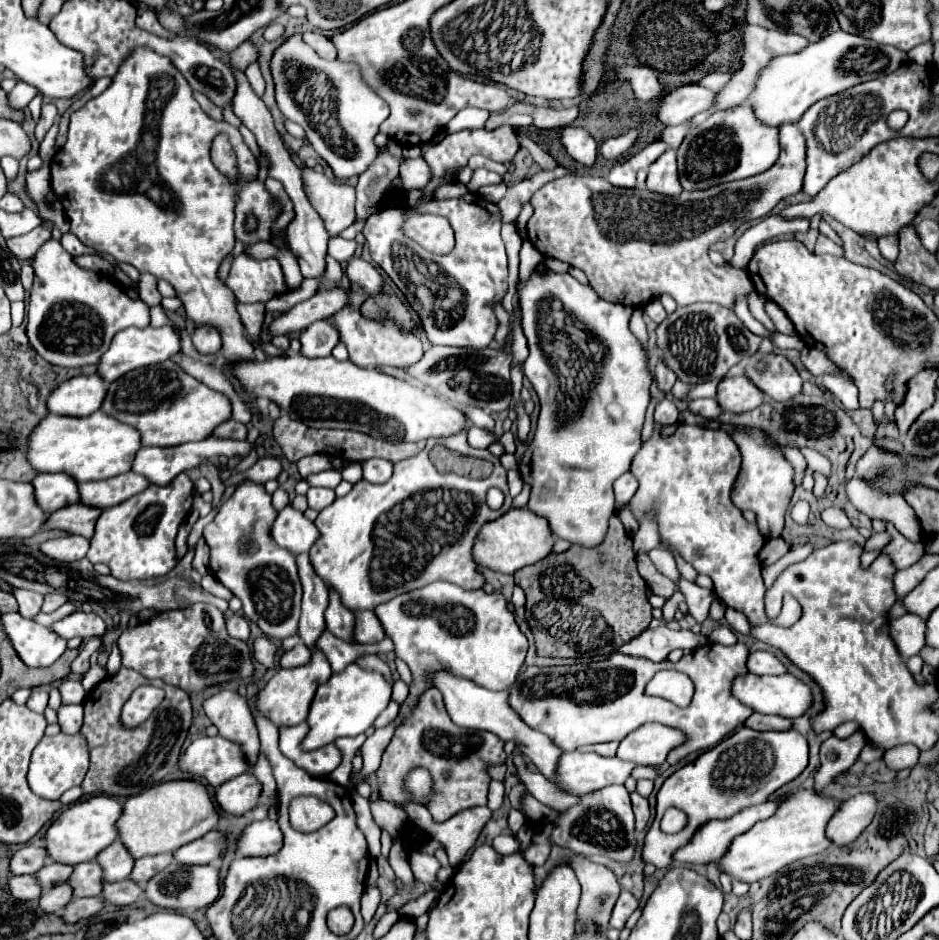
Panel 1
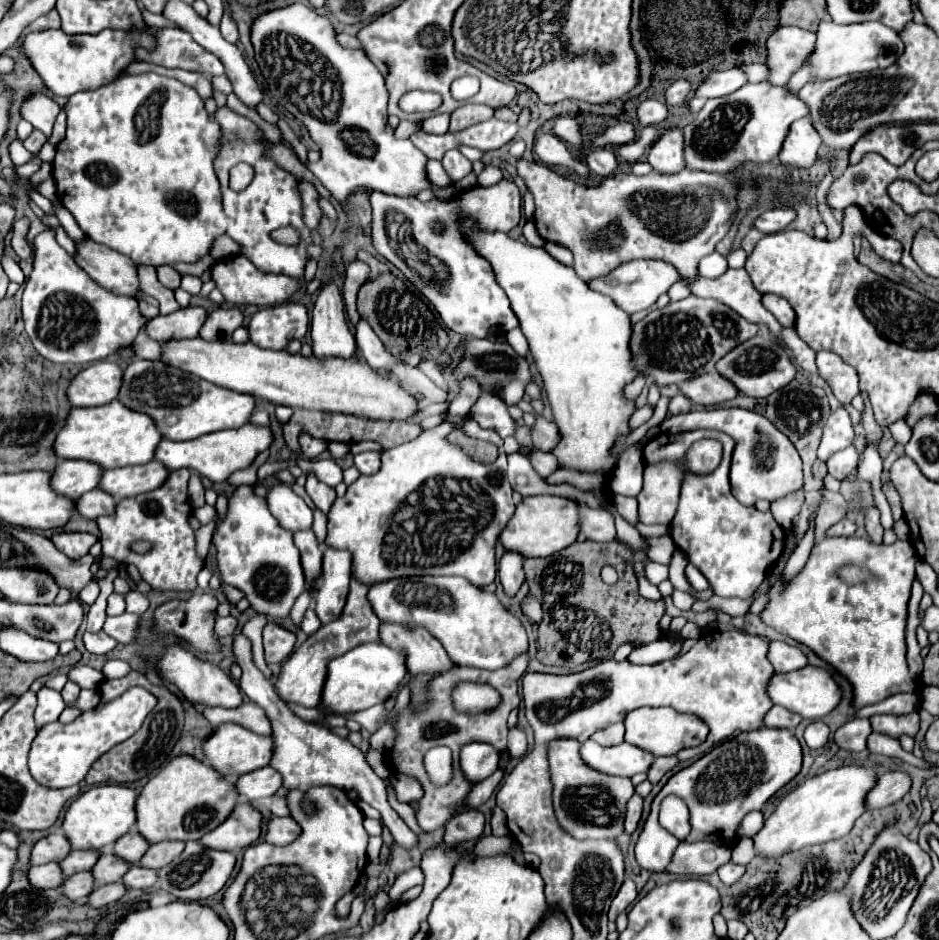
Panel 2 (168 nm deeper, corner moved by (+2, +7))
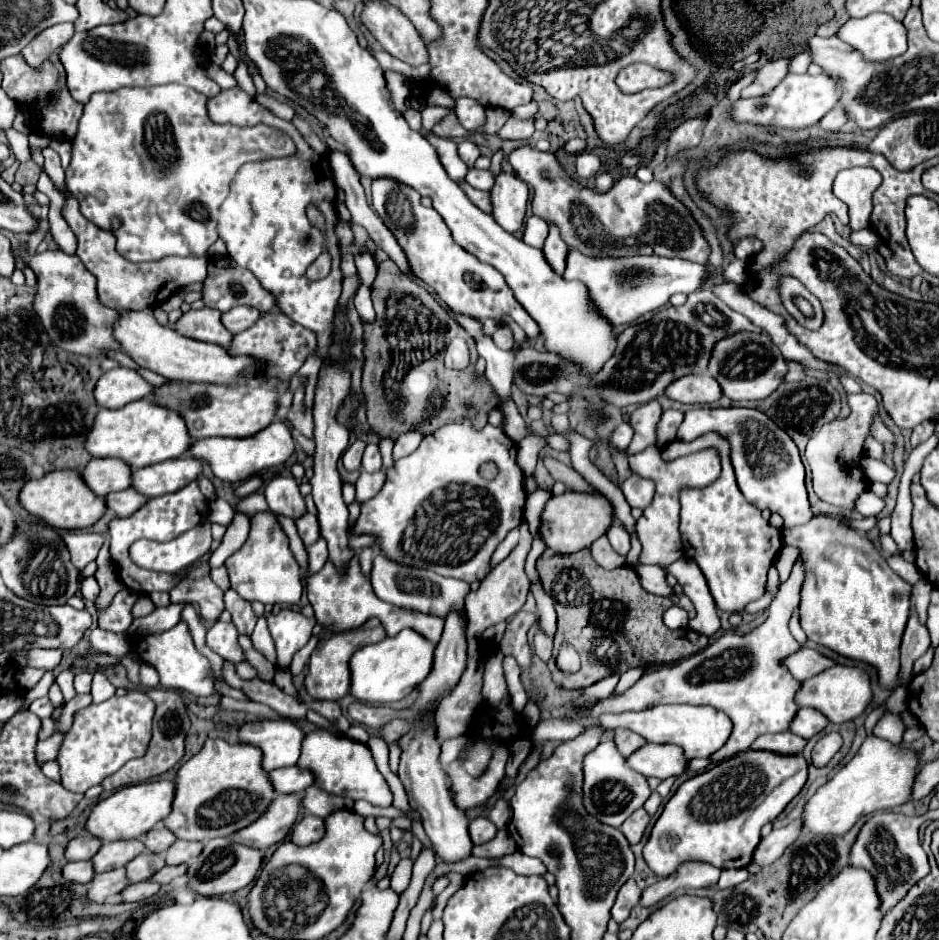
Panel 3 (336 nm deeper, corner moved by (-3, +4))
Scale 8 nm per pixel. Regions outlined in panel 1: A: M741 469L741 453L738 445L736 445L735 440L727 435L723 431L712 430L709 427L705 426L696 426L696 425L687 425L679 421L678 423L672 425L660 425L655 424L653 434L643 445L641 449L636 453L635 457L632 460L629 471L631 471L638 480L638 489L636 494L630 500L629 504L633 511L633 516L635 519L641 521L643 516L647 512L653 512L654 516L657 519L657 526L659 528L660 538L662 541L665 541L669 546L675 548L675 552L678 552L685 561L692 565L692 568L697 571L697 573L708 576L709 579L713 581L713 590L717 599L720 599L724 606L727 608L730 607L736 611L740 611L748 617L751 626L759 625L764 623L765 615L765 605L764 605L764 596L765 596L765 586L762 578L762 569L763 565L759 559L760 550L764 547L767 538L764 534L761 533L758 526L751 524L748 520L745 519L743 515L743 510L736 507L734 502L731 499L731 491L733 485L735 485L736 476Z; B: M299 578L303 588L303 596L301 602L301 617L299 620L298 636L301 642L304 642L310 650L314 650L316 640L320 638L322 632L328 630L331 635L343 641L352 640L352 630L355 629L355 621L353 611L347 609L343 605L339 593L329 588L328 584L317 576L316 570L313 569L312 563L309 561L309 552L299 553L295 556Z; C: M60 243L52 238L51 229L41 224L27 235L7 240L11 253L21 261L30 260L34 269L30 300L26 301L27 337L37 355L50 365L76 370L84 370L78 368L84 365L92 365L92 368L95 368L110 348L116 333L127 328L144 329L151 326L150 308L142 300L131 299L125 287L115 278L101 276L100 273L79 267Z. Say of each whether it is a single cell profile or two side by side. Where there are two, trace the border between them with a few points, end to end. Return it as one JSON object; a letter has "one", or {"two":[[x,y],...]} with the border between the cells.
{"A":"one","B":{"two":[[329,588],[327,604],[323,613],[326,629]]},"C":{"two":[[51,238],[38,249],[32,260]]}}

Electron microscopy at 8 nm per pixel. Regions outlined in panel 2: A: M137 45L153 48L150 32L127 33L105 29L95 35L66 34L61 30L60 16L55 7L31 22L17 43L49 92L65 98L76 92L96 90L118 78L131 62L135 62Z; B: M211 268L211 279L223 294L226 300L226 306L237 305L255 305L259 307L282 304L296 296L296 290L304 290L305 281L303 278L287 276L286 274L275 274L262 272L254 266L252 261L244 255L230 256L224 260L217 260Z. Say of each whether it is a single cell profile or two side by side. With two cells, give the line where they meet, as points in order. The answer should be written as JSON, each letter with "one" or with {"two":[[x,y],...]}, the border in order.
{"A":{"two":[[60,29],[50,27],[29,30],[23,35]]},"B":"one"}

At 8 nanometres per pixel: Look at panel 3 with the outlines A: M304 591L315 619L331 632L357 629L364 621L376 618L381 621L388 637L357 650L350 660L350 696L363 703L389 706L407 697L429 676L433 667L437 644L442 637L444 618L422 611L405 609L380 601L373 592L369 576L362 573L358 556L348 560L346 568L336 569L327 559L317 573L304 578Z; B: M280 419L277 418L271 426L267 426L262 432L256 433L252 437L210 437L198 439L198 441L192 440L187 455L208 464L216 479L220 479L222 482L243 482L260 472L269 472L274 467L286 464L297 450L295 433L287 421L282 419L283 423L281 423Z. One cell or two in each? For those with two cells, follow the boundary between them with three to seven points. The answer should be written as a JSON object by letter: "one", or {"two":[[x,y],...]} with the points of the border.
{"A":{"two":[[388,636],[392,636],[403,628],[409,627],[415,628],[436,644]]},"B":"one"}

